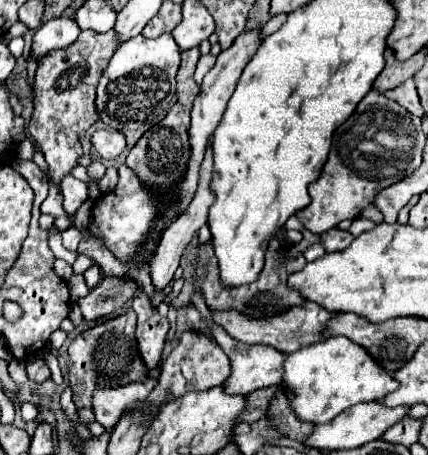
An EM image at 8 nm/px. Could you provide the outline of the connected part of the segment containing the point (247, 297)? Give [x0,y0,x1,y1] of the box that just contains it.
[196,238,306,316]

